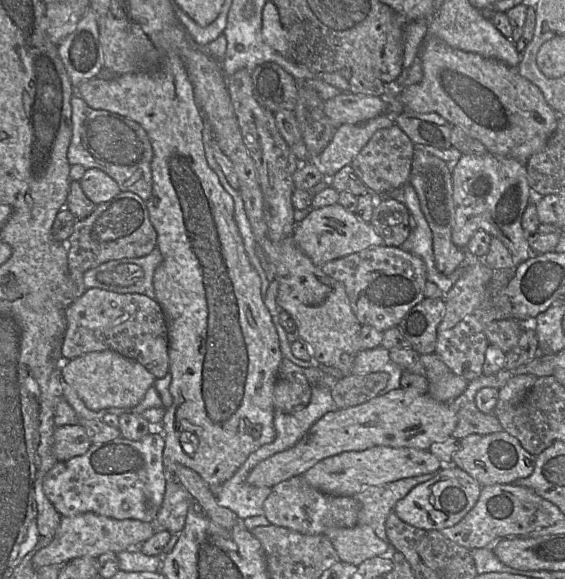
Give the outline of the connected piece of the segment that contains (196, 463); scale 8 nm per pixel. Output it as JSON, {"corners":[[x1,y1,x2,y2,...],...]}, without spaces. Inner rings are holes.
{"corners":[[167,56,162,66,156,72,129,73,118,75,111,80,92,78,80,84,75,89,75,94,83,99,91,109,117,114,139,124,150,139,153,149,151,161,152,194,146,201,146,207,150,223,157,234,157,249,159,249,163,258,161,264,154,272,153,287,155,300,163,311,167,325,169,372,172,375,169,392,173,399,171,406,165,410,162,420,165,429,163,462,166,473,171,475,171,478,174,479,175,465,183,465,196,472,212,492,215,493,236,473,251,453,274,441,276,431,273,423,275,410,273,391,283,357,276,328,261,296,260,277,248,259,243,238,234,219,233,199,220,185,218,177,206,162,203,146,204,117,195,103,192,85,187,77,185,67,178,56],[185,432,196,435,198,439,196,452,193,455,187,454,182,448,181,434]]}

